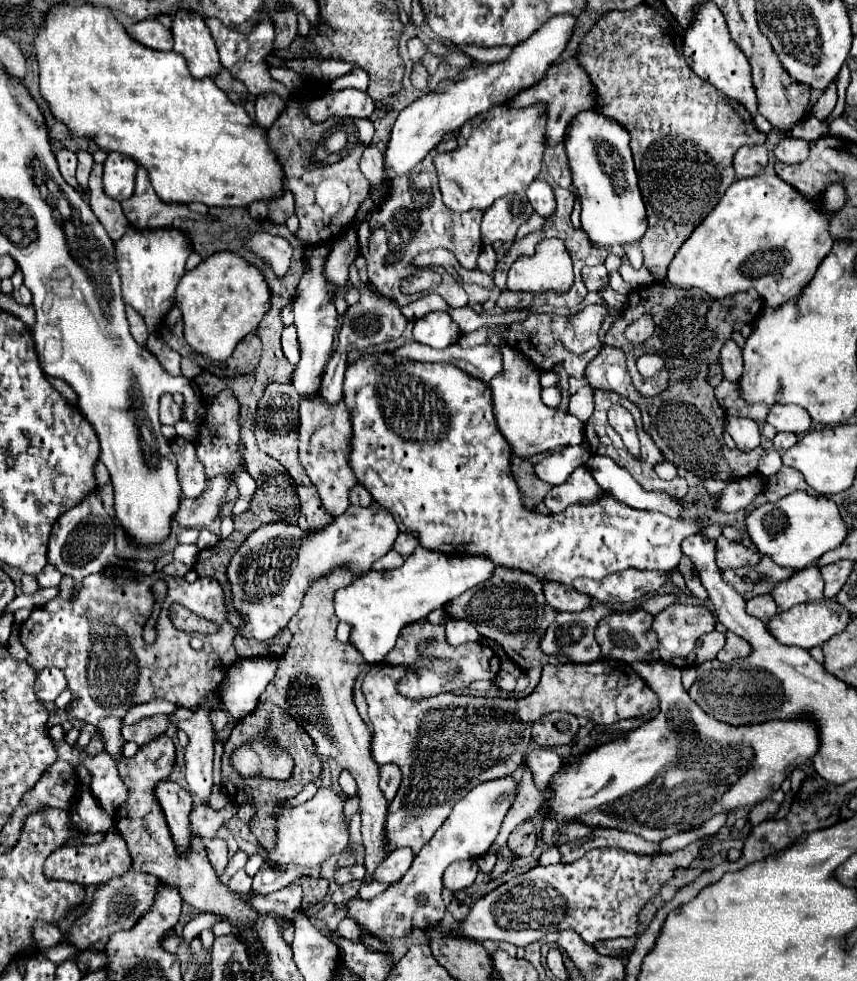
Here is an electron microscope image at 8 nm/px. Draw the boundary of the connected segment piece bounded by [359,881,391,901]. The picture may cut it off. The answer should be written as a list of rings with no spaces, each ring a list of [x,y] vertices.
[[[373,881],[370,884],[361,886],[359,896],[366,901],[371,901],[376,895],[385,891],[391,884]]]

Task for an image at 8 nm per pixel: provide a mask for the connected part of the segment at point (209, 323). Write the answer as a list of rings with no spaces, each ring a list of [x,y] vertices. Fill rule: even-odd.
[[[221,251],[203,259],[193,271],[183,275],[177,285],[175,303],[183,313],[187,343],[213,361],[225,361],[237,343],[259,327],[271,307],[271,291],[263,273],[253,263],[237,253]]]

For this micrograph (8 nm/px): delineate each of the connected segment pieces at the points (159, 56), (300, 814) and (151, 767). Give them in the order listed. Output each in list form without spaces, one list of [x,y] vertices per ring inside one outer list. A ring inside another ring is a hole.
[[[63,5],[63,7],[53,7],[47,13],[45,25],[41,27],[37,39],[35,39],[35,53],[37,53],[37,61],[41,67],[41,95],[43,99],[49,103],[51,113],[63,121],[73,133],[81,135],[81,137],[91,137],[101,149],[105,151],[119,151],[123,155],[131,155],[131,159],[135,159],[139,165],[143,165],[149,171],[151,183],[157,191],[157,195],[165,201],[175,201],[175,203],[193,203],[193,201],[201,201],[209,207],[247,207],[255,201],[273,201],[279,199],[283,193],[283,163],[279,161],[279,157],[271,151],[269,143],[267,143],[267,129],[259,127],[249,115],[247,111],[229,101],[227,93],[221,91],[213,79],[201,79],[197,81],[191,73],[187,63],[183,61],[183,55],[175,53],[175,51],[159,51],[155,53],[149,47],[143,47],[141,43],[137,43],[135,39],[131,39],[127,35],[127,31],[123,29],[123,25],[115,19],[113,11],[105,9],[105,7],[95,7],[95,5],[81,5],[81,7],[73,7],[73,5]]]
[[[321,787],[317,795],[299,805],[285,807],[277,817],[277,847],[269,853],[273,863],[295,863],[301,867],[321,865],[335,853],[341,853],[349,847],[349,823],[343,813],[343,797],[331,787]]]
[[[161,735],[159,739],[153,739],[151,743],[141,745],[139,751],[129,761],[117,763],[119,777],[123,779],[123,783],[129,789],[127,803],[115,815],[117,817],[117,831],[127,841],[127,847],[129,847],[131,857],[133,857],[133,867],[137,867],[137,871],[151,873],[151,875],[163,879],[165,883],[179,887],[181,897],[187,903],[191,903],[195,909],[227,915],[229,921],[237,927],[239,937],[249,947],[249,953],[253,953],[261,959],[263,945],[255,939],[255,935],[251,935],[251,931],[247,931],[247,919],[251,919],[251,915],[255,915],[255,909],[247,905],[245,897],[231,893],[229,887],[219,883],[213,867],[207,863],[207,855],[203,855],[201,839],[193,837],[191,859],[179,859],[179,855],[175,855],[175,845],[171,843],[171,833],[169,833],[169,827],[165,823],[165,815],[163,815],[161,805],[155,797],[155,787],[161,781],[169,779],[173,765],[175,765],[175,745],[167,735]],[[255,949],[259,949],[259,951],[255,951]]]

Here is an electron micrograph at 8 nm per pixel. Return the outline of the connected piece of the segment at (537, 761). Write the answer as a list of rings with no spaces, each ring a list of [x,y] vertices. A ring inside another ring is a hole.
[[[537,747],[527,755],[527,765],[535,775],[535,785],[541,791],[547,791],[547,787],[551,787],[553,777],[561,771],[563,759],[555,751],[547,751],[545,747]]]

